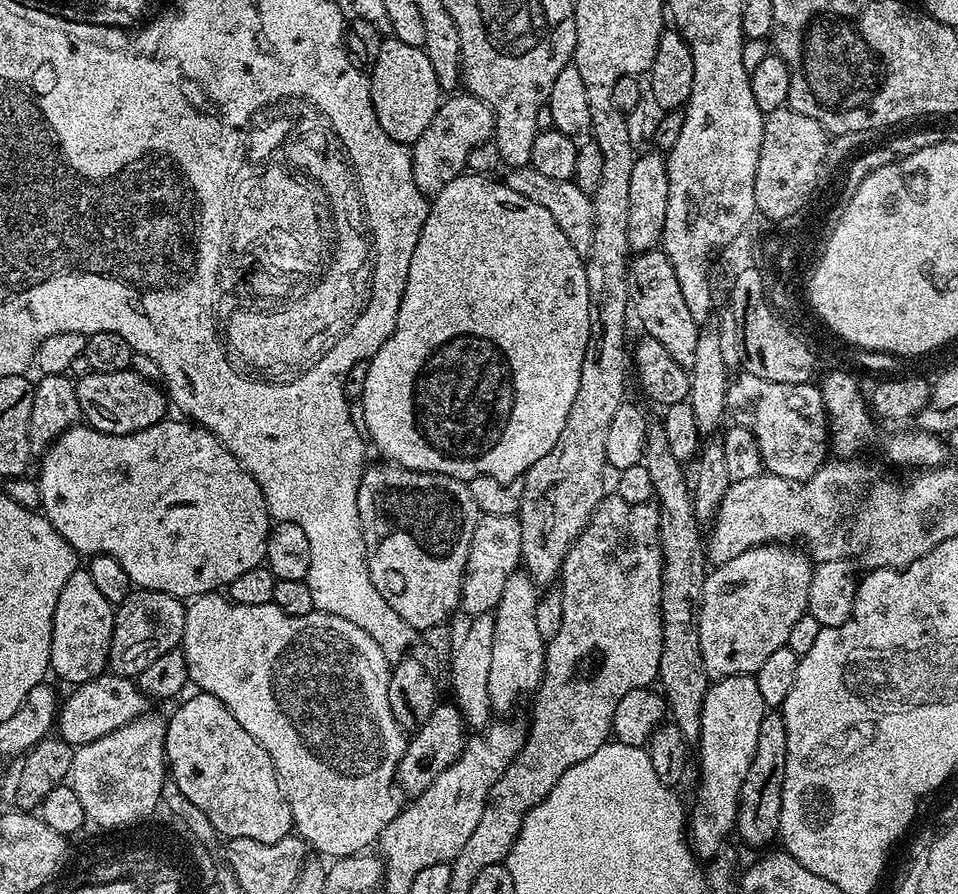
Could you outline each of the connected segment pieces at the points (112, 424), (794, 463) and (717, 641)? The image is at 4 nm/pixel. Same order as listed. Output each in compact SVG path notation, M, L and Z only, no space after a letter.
M131 370L127 372L85 371L81 380L75 381L78 406L87 427L96 428L111 436L134 434L146 430L169 415L170 400L159 383L142 378Z
M745 371L739 375L728 385L727 415L754 434L764 467L771 475L808 480L830 456L828 411L819 387L812 382L766 382L766 378Z
M780 542L760 544L738 554L738 558L715 565L705 575L698 614L698 646L702 646L702 666L706 666L709 681L751 676L760 669L762 662L766 662L766 658L770 658L770 654L774 654L774 650L787 645L790 630L798 618L807 613L810 578L814 571L813 561L796 548L799 547L785 546Z

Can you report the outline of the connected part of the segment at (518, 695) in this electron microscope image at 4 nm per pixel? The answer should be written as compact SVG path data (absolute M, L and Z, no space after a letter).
M517 570L510 574L494 613L496 625L490 665L489 702L497 713L510 711L527 692L528 695L535 693L544 677L546 642L542 634L538 634L538 625L534 619L537 599L538 585L527 571Z

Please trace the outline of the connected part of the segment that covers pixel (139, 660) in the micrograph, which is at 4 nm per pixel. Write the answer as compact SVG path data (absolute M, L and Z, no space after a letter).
M136 588L115 609L108 668L118 676L140 676L162 654L181 647L185 626L186 604L181 597L162 594L162 590Z

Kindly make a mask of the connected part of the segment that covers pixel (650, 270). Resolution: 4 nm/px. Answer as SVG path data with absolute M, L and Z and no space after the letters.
M662 250L637 252L631 257L628 266L628 294L630 308L640 319L643 335L662 342L666 354L678 362L678 366L689 370L694 366L694 358L698 347L701 325L694 322L690 309L682 298L682 290L678 287L678 277L674 274L674 266L670 266L670 258Z

